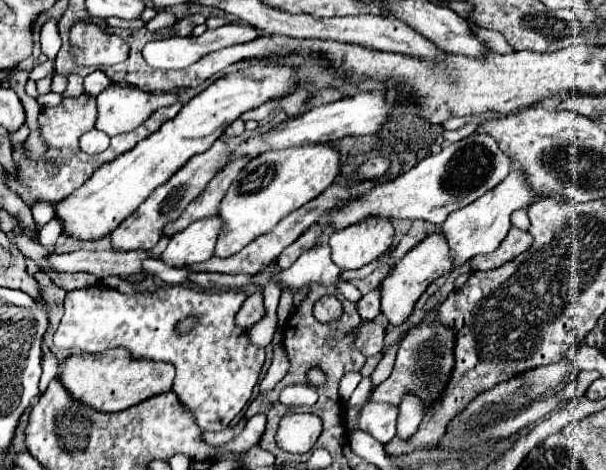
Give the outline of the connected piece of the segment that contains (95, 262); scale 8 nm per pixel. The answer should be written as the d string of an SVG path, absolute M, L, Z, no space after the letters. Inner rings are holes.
M73 251L73 253L53 253L53 271L57 273L86 272L97 275L99 279L107 275L135 275L143 277L143 261L149 257L147 251Z

